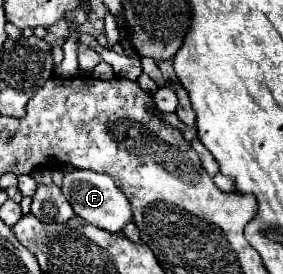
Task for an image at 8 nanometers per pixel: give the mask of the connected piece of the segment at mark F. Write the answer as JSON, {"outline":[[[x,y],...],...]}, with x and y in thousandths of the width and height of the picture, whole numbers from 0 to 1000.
{"outline":[[[258,617],[258,624],[230,631],[216,697],[223,697],[230,726],[251,741],[265,785],[279,785],[286,799],[300,799],[307,814],[322,814],[350,836],[420,850],[442,828],[442,814],[463,807],[463,755],[456,755],[449,719],[435,719],[428,690],[413,690],[406,668],[392,661],[392,646],[378,646],[364,631],[336,631],[336,624],[307,624],[307,617]]]}

